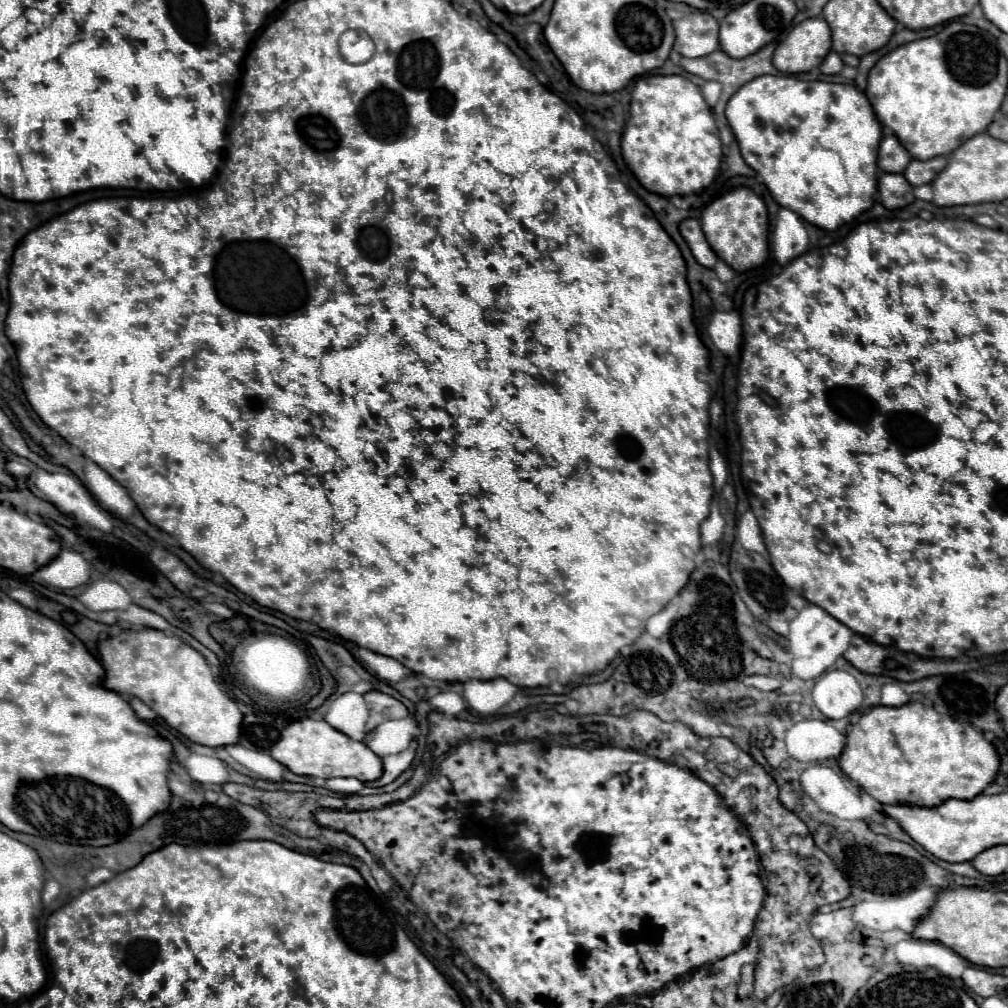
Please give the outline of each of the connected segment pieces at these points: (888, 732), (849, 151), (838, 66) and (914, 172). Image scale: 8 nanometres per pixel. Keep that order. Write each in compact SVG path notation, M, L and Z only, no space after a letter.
M909 701L901 707L873 707L863 713L857 723L849 727L847 745L839 757L841 769L859 787L883 805L917 805L935 807L947 799L971 799L983 793L983 789L995 781L999 771L999 755L995 745L967 723L955 721L937 713L933 707Z
M763 75L763 77L755 77L755 81L749 81L747 85L743 85L743 89L739 89L739 93L735 93L735 97L731 97L731 101L727 103L725 113L727 113L727 121L733 129L733 133L737 137L743 159L765 179L767 189L771 191L773 199L781 207L795 211L805 221L809 221L821 229L827 229L827 231L839 229L841 225L853 221L857 215L861 215L863 211L869 211L873 207L875 193L877 193L877 151L879 151L879 141L881 141L883 131L881 131L879 119L875 117L875 111L871 109L871 103L867 101L867 95L861 89L857 89L855 85L827 83L827 81L803 81L793 75Z
M831 51L831 53L823 59L823 63L821 63L821 73L825 73L825 75L835 75L835 73L839 73L841 69L843 69L843 61L841 61L839 53L835 53L835 51Z
M933 157L933 159L927 159L927 161L913 159L903 175L907 177L907 181L913 187L917 187L917 185L931 183L945 167L947 167L947 157Z

